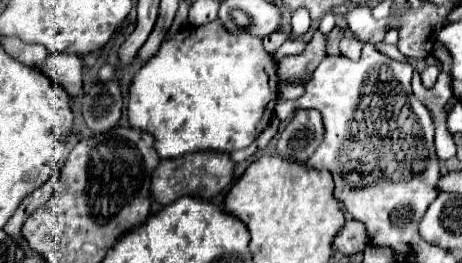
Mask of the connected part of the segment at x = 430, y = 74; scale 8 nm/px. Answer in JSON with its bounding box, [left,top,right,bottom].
[422,64,440,88]

